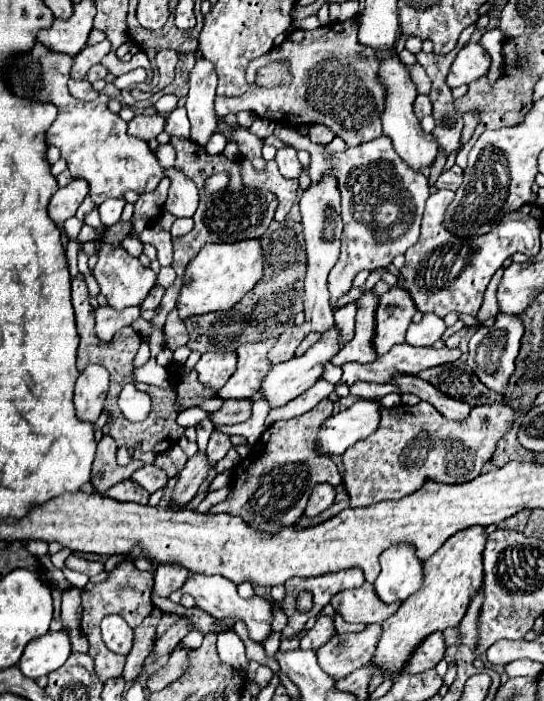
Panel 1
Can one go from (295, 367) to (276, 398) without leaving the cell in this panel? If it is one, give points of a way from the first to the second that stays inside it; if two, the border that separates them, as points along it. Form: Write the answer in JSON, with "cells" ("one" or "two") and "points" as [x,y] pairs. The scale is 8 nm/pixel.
{"cells":"one","points":[[278,383]]}

